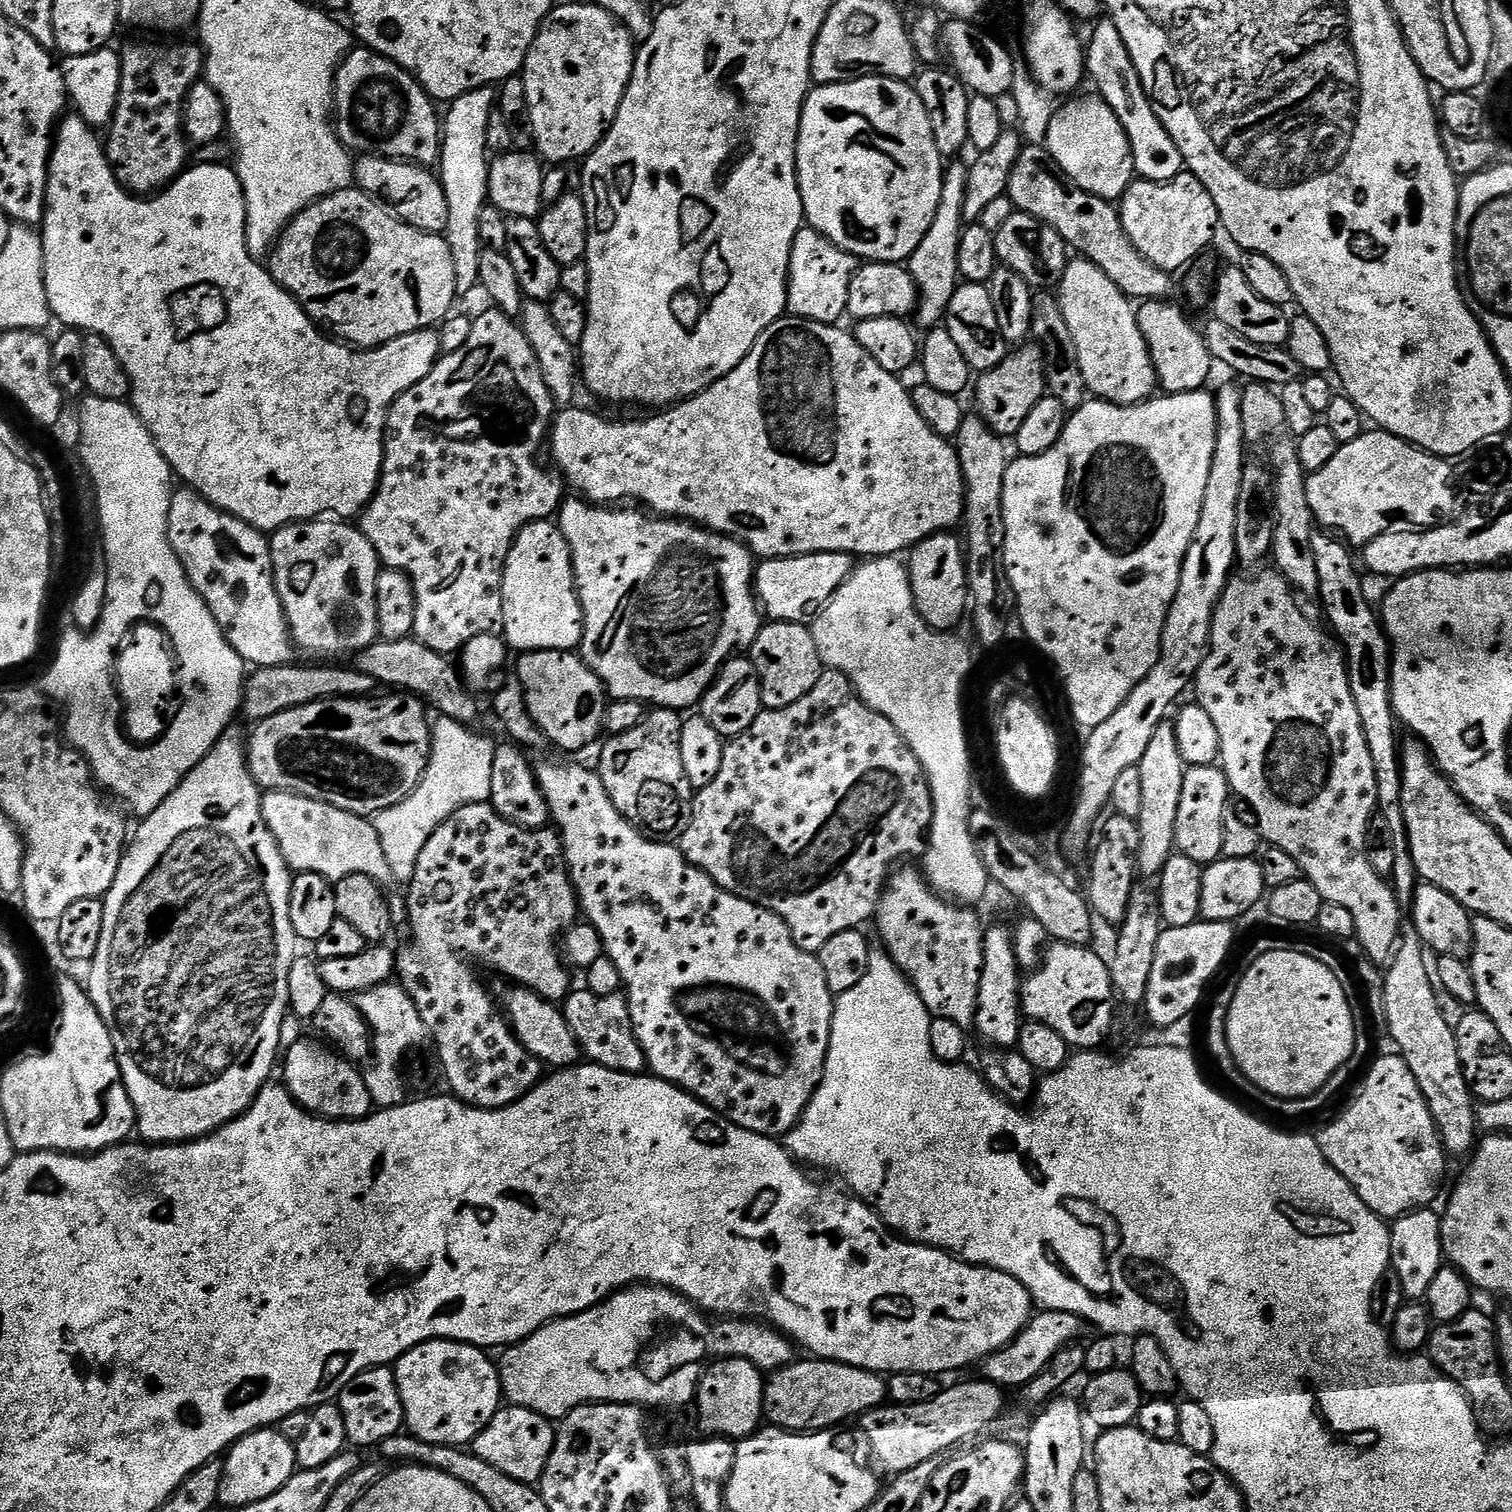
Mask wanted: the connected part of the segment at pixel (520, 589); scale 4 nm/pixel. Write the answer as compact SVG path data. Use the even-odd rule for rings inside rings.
M540 520L536 524L527 524L517 534L504 567L502 614L504 615L503 639L509 649L517 648L517 653L572 652L579 649L580 642L584 638L584 611L580 609L576 577L572 574L572 551L555 523Z

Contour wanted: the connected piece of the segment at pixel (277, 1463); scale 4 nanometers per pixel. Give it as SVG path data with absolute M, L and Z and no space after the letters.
M275 1427L260 1428L237 1440L228 1449L223 1462L224 1473L222 1486L218 1486L218 1501L232 1510L262 1502L262 1498L270 1498L270 1494L282 1490L282 1486L286 1486L288 1479L298 1470L295 1443L287 1440Z

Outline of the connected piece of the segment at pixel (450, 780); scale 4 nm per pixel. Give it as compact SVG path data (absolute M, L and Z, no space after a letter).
M440 718L437 719L437 721L435 721L432 730L432 753L428 756L428 765L424 771L424 777L420 779L420 785L418 785L405 800L398 802L394 806L390 806L386 810L377 812L374 817L374 823L378 830L378 838L382 842L382 850L386 854L386 862L390 862L392 879L396 882L399 882L399 880L401 880L401 882L407 882L414 878L414 866L418 866L418 856L422 854L422 846L426 846L426 842L430 842L430 834L434 834L434 830L438 830L438 826L442 826L442 822L446 822L446 818L450 818L450 814L454 814L454 810L458 810L467 804L483 804L491 801L492 798L492 791L490 790L490 770L494 766L494 754L496 753L494 744L491 744L486 737L479 736L478 733L472 732L476 730L473 730L467 724L460 724L457 720L449 720L447 718Z

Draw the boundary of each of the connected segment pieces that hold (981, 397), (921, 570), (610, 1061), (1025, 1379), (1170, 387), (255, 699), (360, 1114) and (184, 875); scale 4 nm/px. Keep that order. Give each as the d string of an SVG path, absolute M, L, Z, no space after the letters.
M1020 346L1009 351L997 368L979 373L974 384L974 392L976 388L975 411L1002 438L1015 437L1017 430L1020 429L1026 418L1026 414L1030 414L1030 410L1034 410L1037 402L1046 395L1048 383L1043 363L1031 364L1028 361L1026 349L1027 347Z
M945 530L928 536L922 543L911 549L909 560L906 560L908 569L908 581L912 587L912 597L916 603L916 609L920 617L928 623L929 628L935 632L951 633L960 624L960 619L965 619L970 608L970 593L968 590L968 562L962 540L959 535Z
M587 990L576 991L569 991L562 1011L566 1022L570 1022L570 1030L574 1030L574 1036L578 1038L583 1055L603 1068L626 1074L643 1073L646 1068L644 1051L634 1034L627 995L615 992L603 996Z
M1037 1311L1005 1348L998 1349L982 1361L983 1379L989 1380L991 1384L998 1384L1005 1390L1023 1389L1025 1384L1029 1384L1052 1361L1054 1354L1058 1354L1075 1341L1072 1339L1079 1334L1080 1324L1082 1325L1081 1317L1072 1312Z
M1145 300L1139 305L1136 321L1140 323L1150 358L1156 367L1159 387L1165 393L1198 392L1207 385L1204 383L1214 369L1214 361L1201 329L1188 321L1182 309L1175 308L1168 300Z
M312 662L316 664L283 664L269 668L256 668L244 681L243 715L248 715L252 722L274 718L282 710L290 710L318 700L331 698L368 698L377 691L374 678L360 671L355 666L339 668L336 662Z
M315 1039L312 1040L296 1040L292 1045L287 1048L282 1056L282 1068L284 1064L284 1077L282 1077L283 1083L286 1085L289 1094L302 1105L302 1107L308 1112L314 1112L318 1116L323 1116L330 1120L363 1120L365 1116L369 1115L373 1111L374 1105L372 1099L370 1098L370 1090L366 1086L364 1081L365 1073L363 1071L359 1072L357 1065L351 1060L344 1059L339 1052L333 1050L327 1043L317 1042Z
M226 734L213 746L210 754L206 754L206 758L202 758L202 762L198 762L198 766L194 766L194 770L190 770L190 774L184 776L183 782L175 788L174 791L166 798L166 802L162 802L162 806L158 806L158 810L154 810L149 816L143 817L139 821L140 825L135 825L134 831L131 833L130 839L124 849L124 856L120 859L118 866L118 874L114 878L114 886L110 886L110 890L102 897L104 902L104 917L102 918L102 942L98 942L98 950L96 956L90 961L92 973L88 976L88 984L86 983L86 991L88 997L92 1000L93 1006L98 1010L98 1014L106 1022L106 1026L110 1030L110 1038L112 1045L116 1051L116 1061L120 1067L120 1079L124 1081L128 1096L132 1099L132 1105L136 1107L136 1118L138 1121L138 1132L141 1132L145 1141L153 1144L175 1144L177 1142L187 1142L189 1140L198 1140L201 1136L209 1136L212 1132L217 1132L223 1124L228 1124L234 1118L238 1118L248 1109L251 1104L256 1101L256 1095L263 1090L264 1085L269 1083L272 1067L277 1067L278 1053L280 1048L280 1035L284 1032L284 1015L289 1015L288 995L290 994L290 966L296 960L298 955L298 937L294 926L290 922L290 894L292 893L292 882L294 873L288 867L288 863L284 860L282 850L278 846L278 842L274 838L274 834L270 834L270 830L264 821L262 812L262 802L260 797L262 789L256 783L256 779L252 776L252 771L248 768L248 758L246 755L246 744L242 739Z

